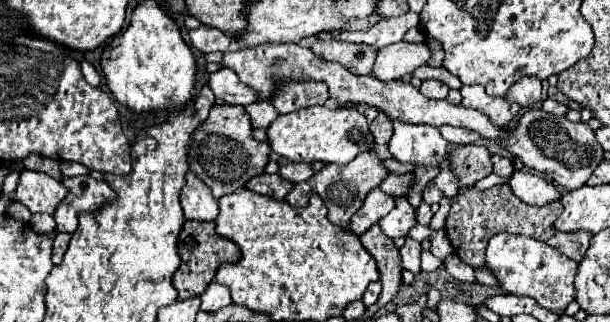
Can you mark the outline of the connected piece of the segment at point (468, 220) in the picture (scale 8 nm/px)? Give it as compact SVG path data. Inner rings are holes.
M496 185L486 191L478 191L474 187L460 187L458 195L450 203L450 213L446 217L446 233L452 243L454 255L460 257L466 265L474 269L484 269L486 267L486 241L494 237L494 233L514 233L514 235L526 235L532 239L538 239L572 261L580 263L584 253L590 247L590 239L594 237L592 233L578 231L578 233L562 233L554 229L554 221L558 219L563 211L560 201L548 203L544 207L532 207L522 203L508 185Z

